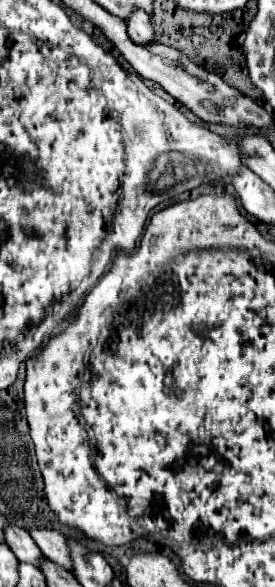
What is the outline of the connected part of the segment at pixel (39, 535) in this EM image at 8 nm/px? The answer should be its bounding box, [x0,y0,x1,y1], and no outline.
[28,527,72,571]

